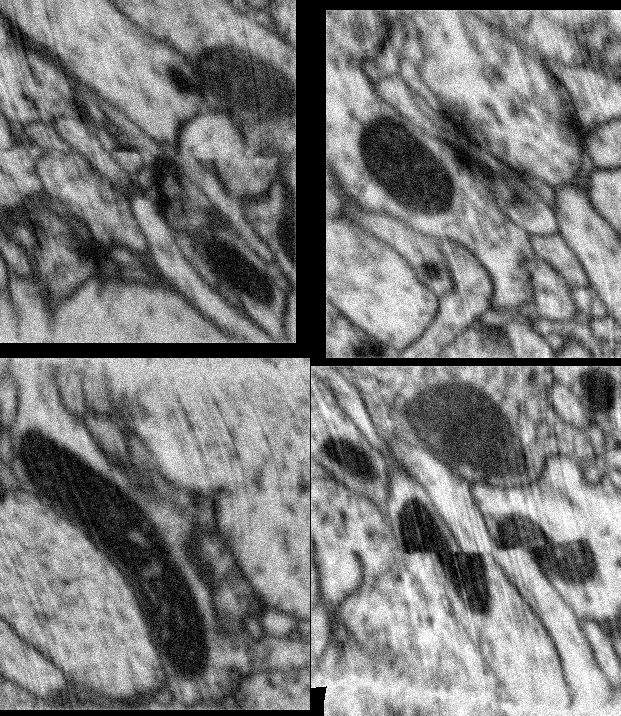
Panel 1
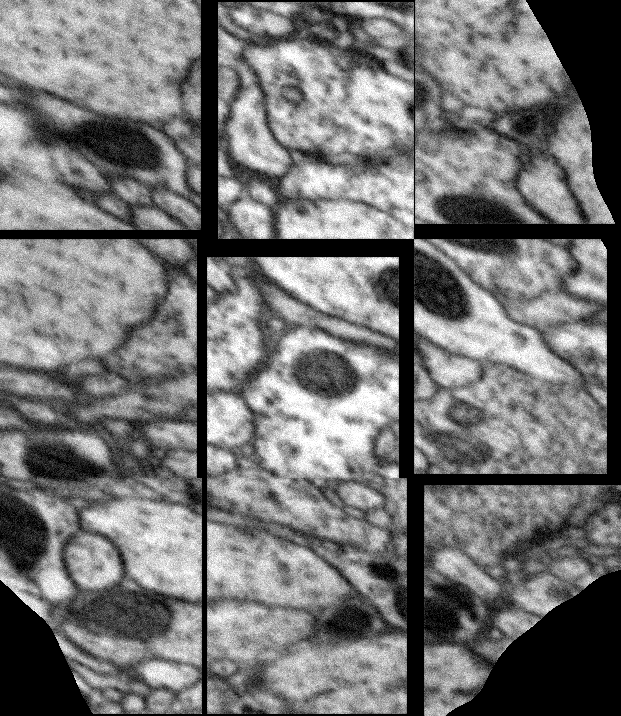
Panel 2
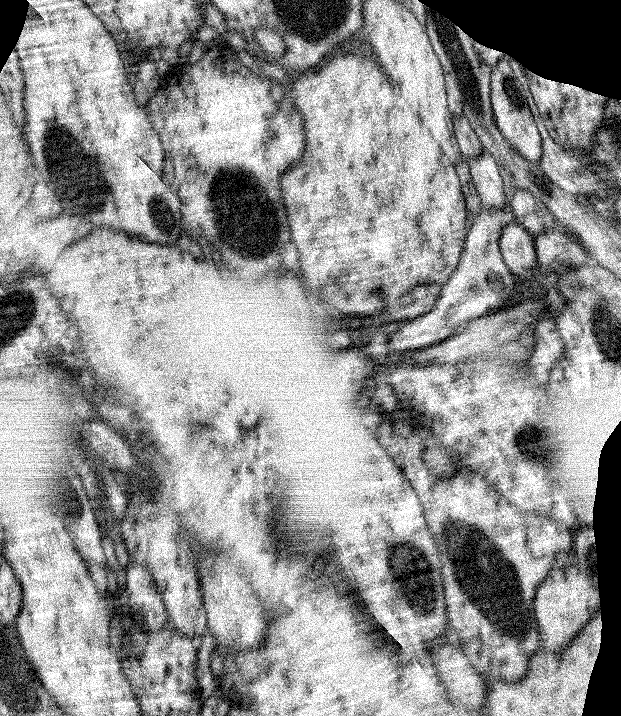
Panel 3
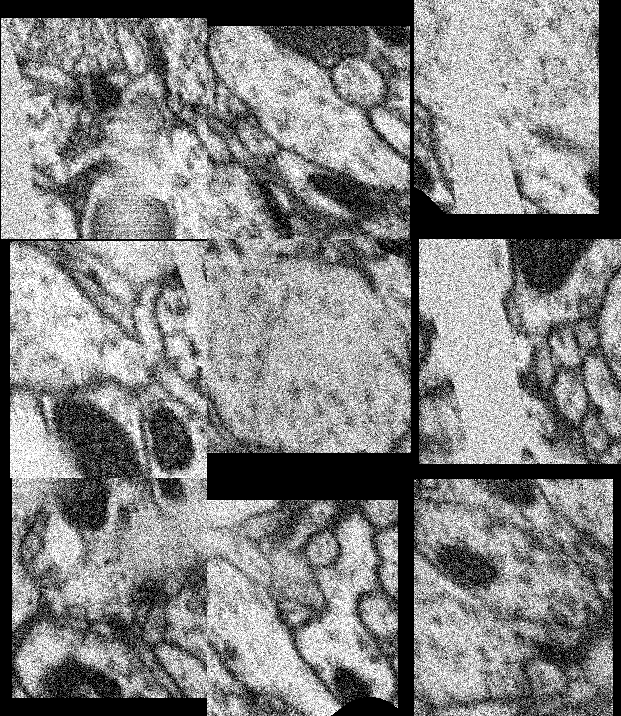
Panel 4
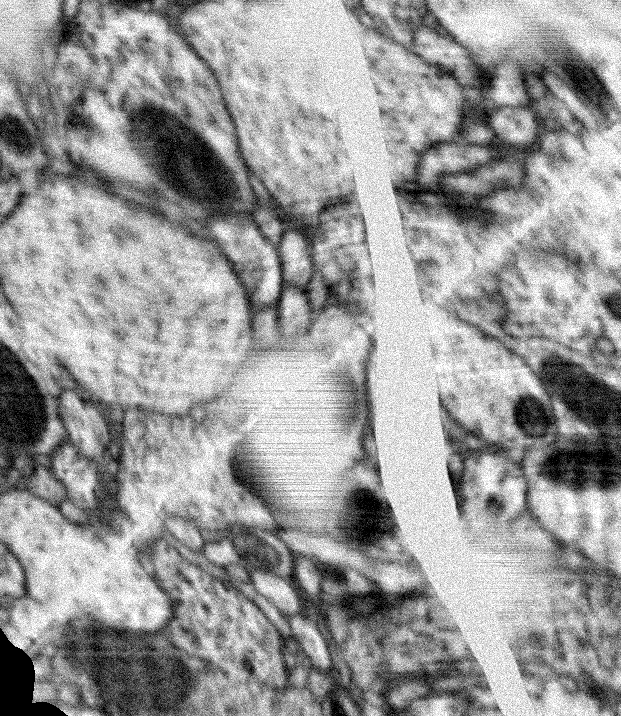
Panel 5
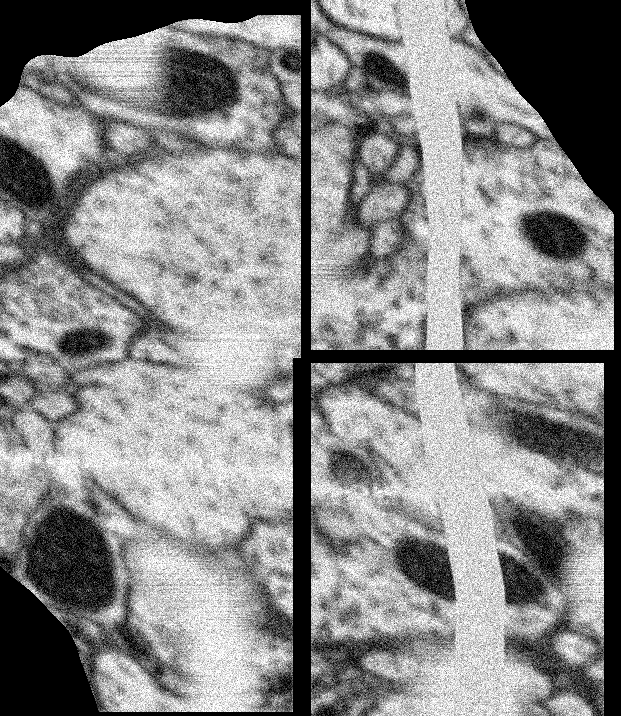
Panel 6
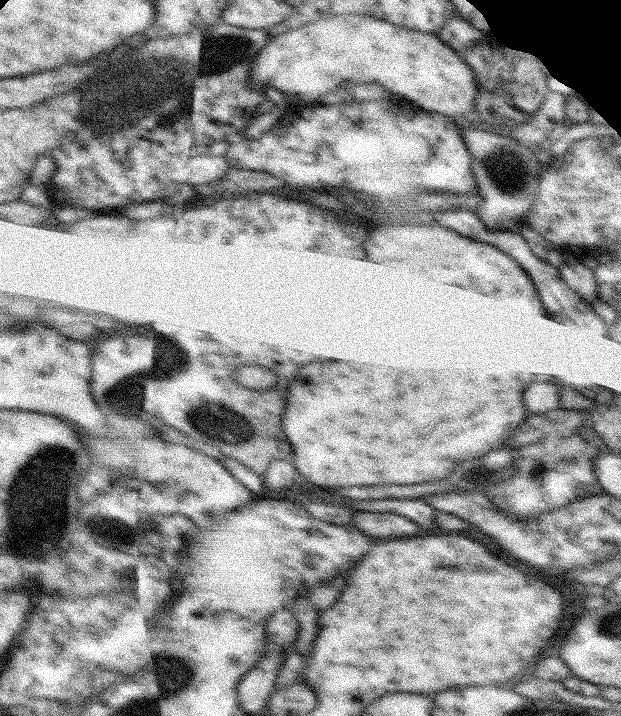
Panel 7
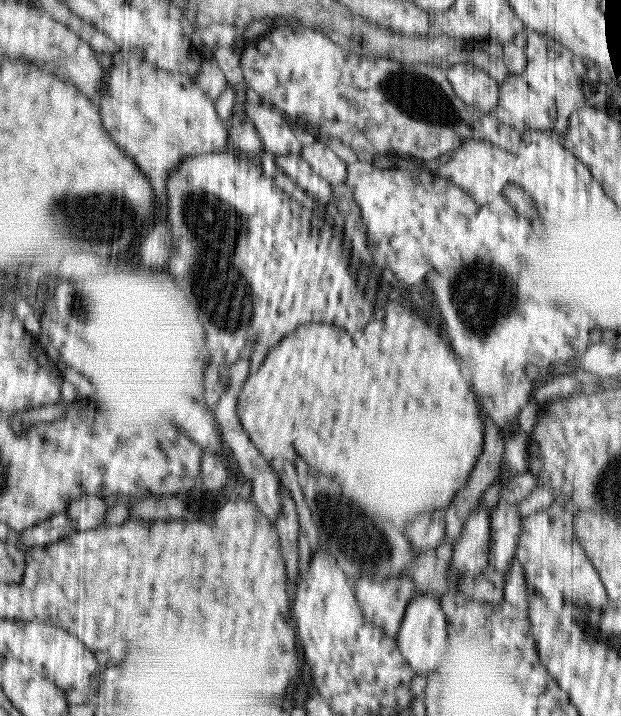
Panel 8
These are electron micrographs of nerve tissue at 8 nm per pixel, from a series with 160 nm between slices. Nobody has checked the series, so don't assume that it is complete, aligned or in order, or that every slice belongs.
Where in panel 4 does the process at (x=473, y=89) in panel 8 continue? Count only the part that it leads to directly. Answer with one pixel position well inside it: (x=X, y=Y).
(x=359, y=81)

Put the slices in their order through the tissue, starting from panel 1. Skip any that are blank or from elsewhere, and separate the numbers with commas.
1, 2, 3, 4, 5, 6, 7, 8

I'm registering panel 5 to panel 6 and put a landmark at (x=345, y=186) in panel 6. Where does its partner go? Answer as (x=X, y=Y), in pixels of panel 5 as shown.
(x=468, y=135)

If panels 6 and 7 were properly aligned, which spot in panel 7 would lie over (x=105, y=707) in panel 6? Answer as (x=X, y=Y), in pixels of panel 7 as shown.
(x=432, y=47)

